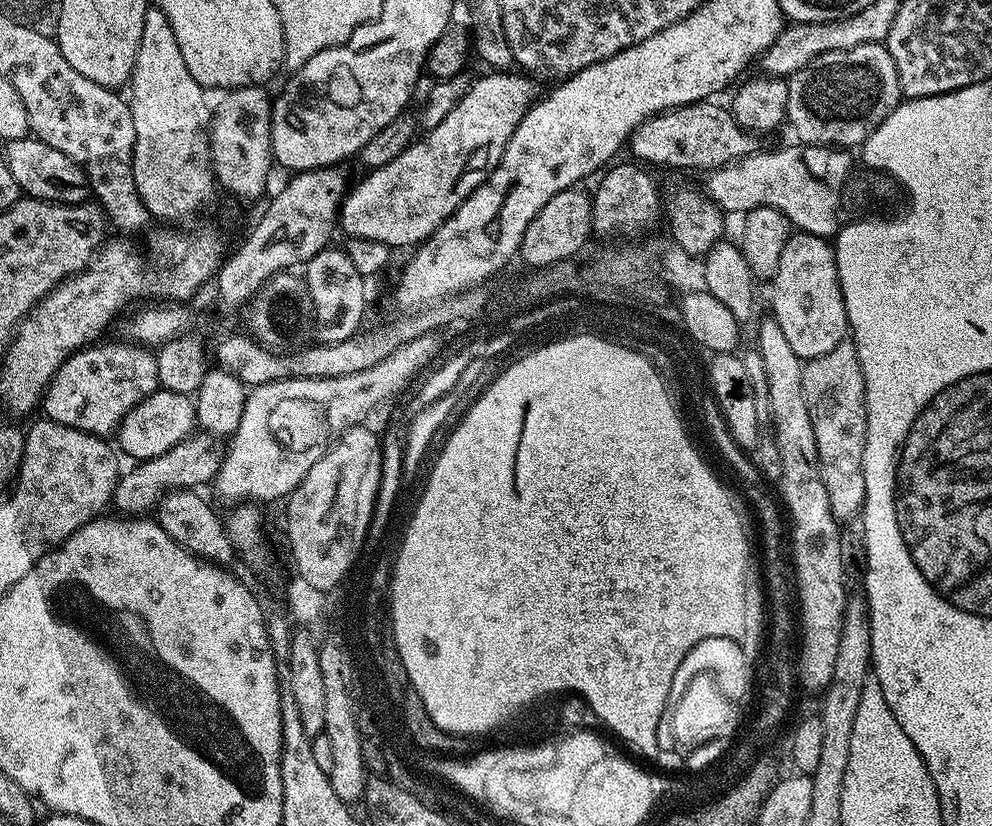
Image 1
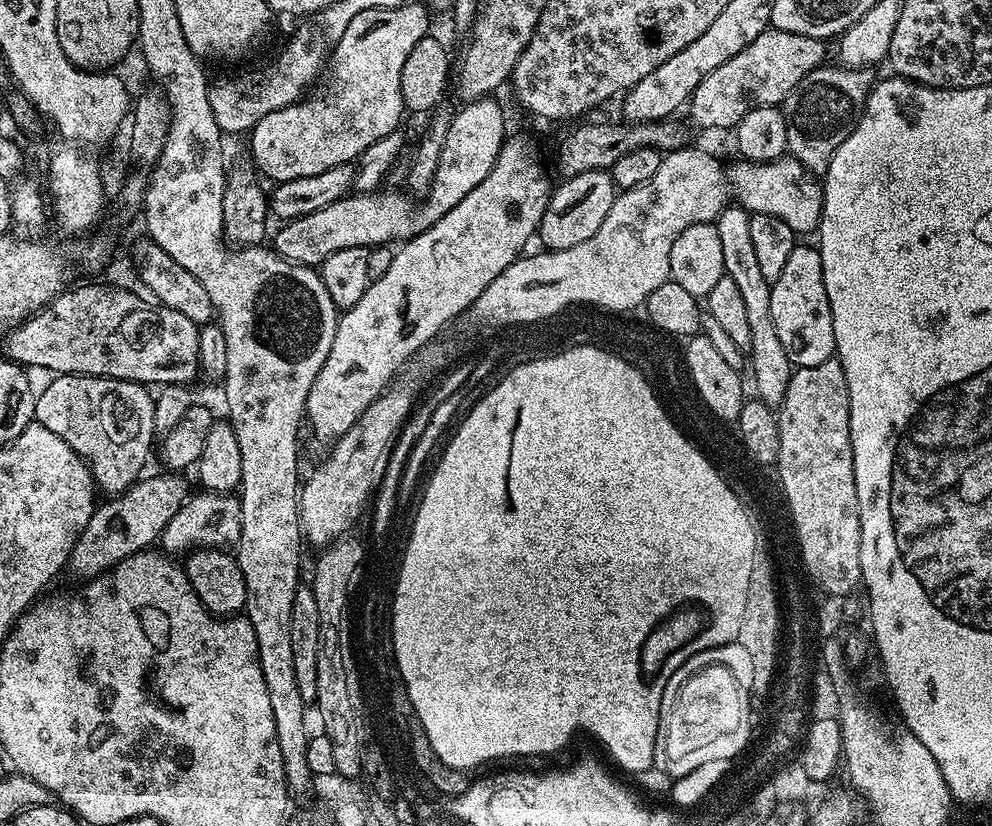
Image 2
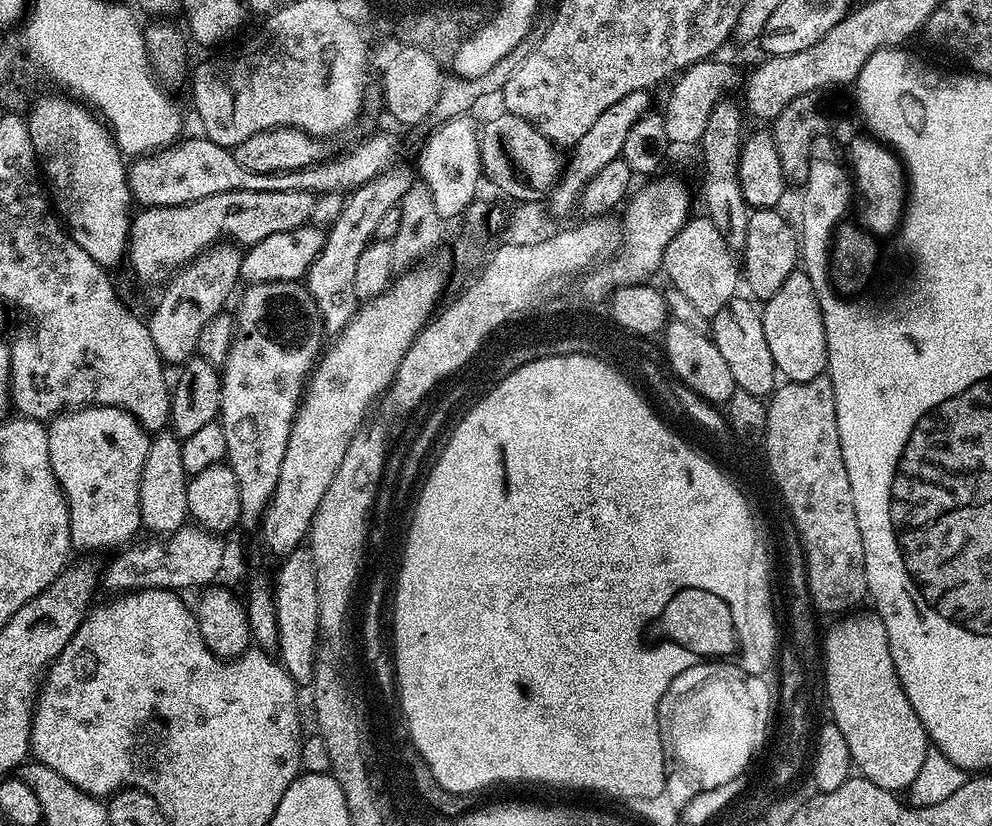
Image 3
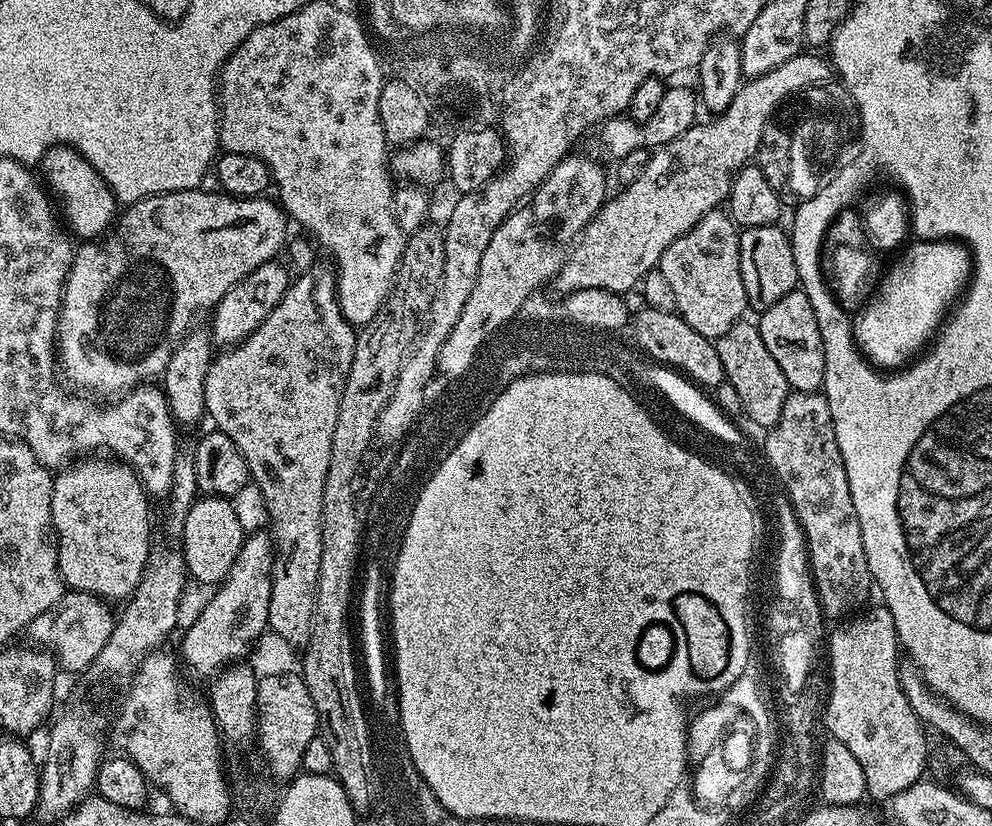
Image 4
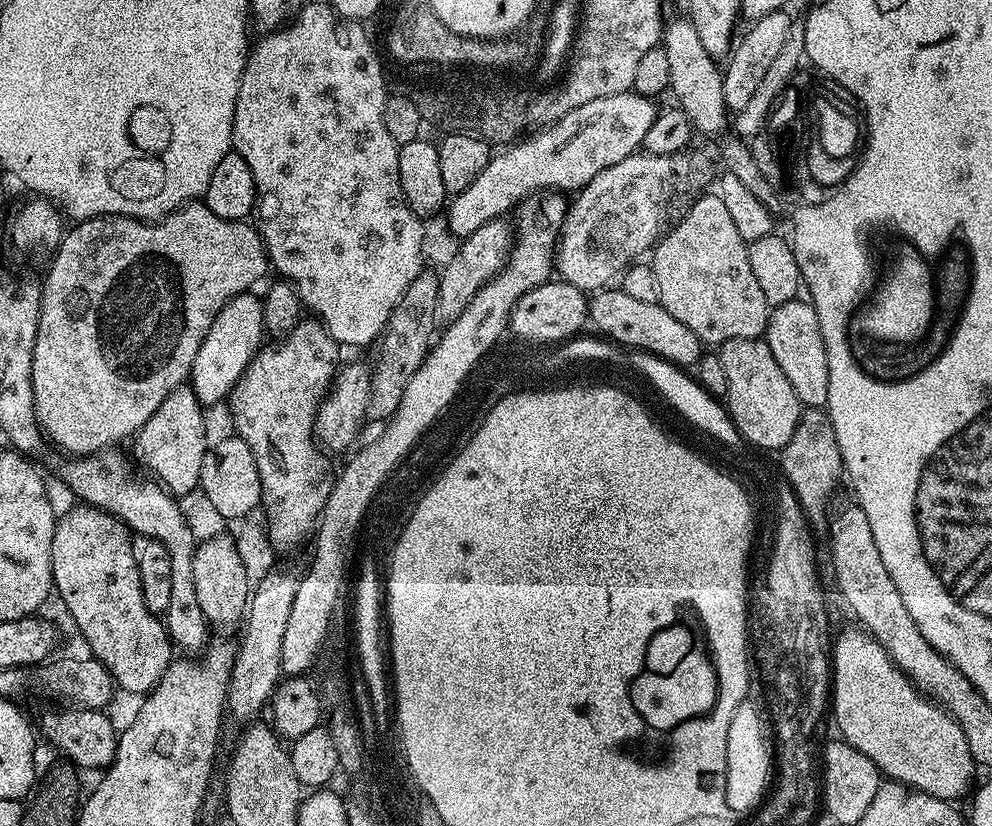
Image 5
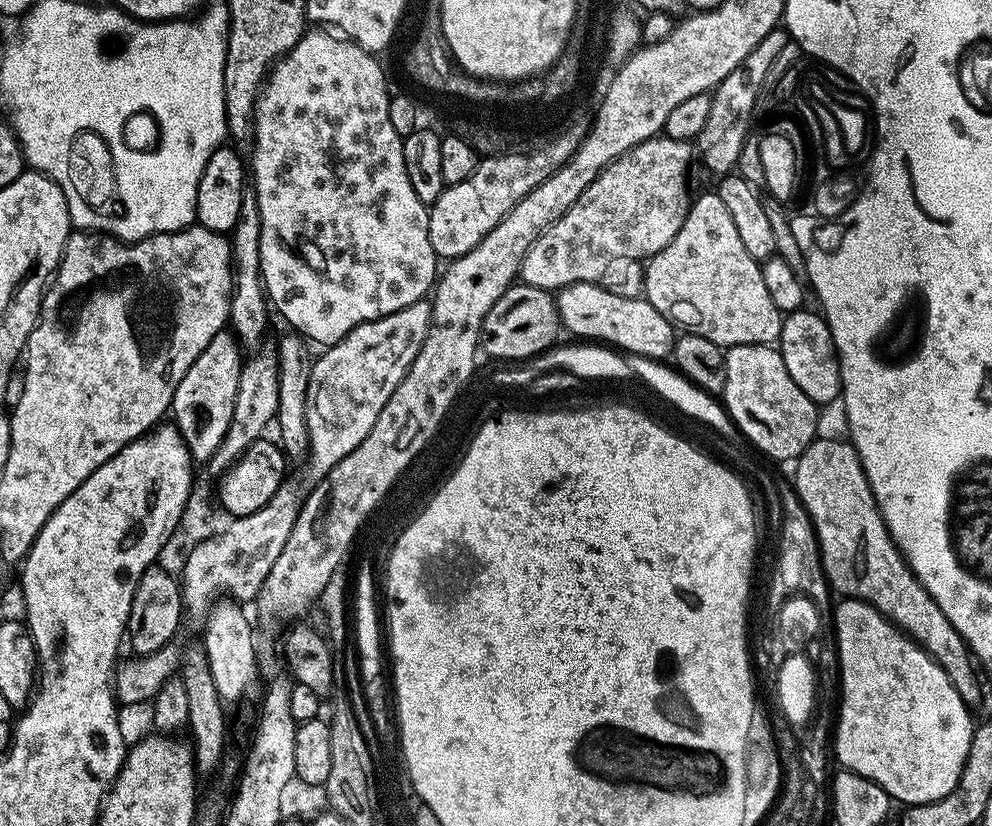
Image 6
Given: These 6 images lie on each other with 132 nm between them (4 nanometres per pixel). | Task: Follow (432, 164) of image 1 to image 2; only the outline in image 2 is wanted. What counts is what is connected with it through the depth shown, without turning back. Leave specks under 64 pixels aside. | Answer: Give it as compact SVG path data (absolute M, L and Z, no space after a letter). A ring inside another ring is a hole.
M496 98L474 100L463 107L461 112L459 109L453 115L450 134L446 134L438 174L434 174L434 186L427 197L417 203L420 204L417 208L412 208L413 197L404 190L349 194L318 210L313 216L302 216L280 226L276 232L274 251L295 264L318 266L325 256L334 254L334 250L388 246L393 243L391 240L403 242L425 232L430 225L438 222L438 218L458 206L458 202L462 202L462 198L466 198L466 194L470 194L470 190L474 190L474 186L490 174L506 139L504 112Z

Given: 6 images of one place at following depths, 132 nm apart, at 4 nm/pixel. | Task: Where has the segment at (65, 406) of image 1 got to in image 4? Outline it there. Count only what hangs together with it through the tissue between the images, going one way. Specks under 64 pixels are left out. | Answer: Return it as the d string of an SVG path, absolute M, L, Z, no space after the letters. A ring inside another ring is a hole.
M80 458L71 466L55 473L52 481L52 501L50 510L52 511L52 526L56 533L56 549L58 550L58 566L60 567L60 577L63 578L65 585L73 592L89 592L100 597L105 602L124 602L132 595L132 591L138 586L142 578L142 570L148 561L148 550L153 543L152 524L148 521L148 503L150 497L140 485L140 480L136 477L136 471L123 460L115 458L104 458L108 460L92 460L96 458Z

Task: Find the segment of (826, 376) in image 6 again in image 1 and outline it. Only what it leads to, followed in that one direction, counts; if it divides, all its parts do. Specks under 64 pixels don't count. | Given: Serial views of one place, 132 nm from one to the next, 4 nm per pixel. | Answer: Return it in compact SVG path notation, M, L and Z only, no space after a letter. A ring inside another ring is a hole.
M793 231L778 261L778 274L771 280L771 315L782 326L794 354L802 362L834 350L849 335L848 315L838 278L836 249L825 237Z

